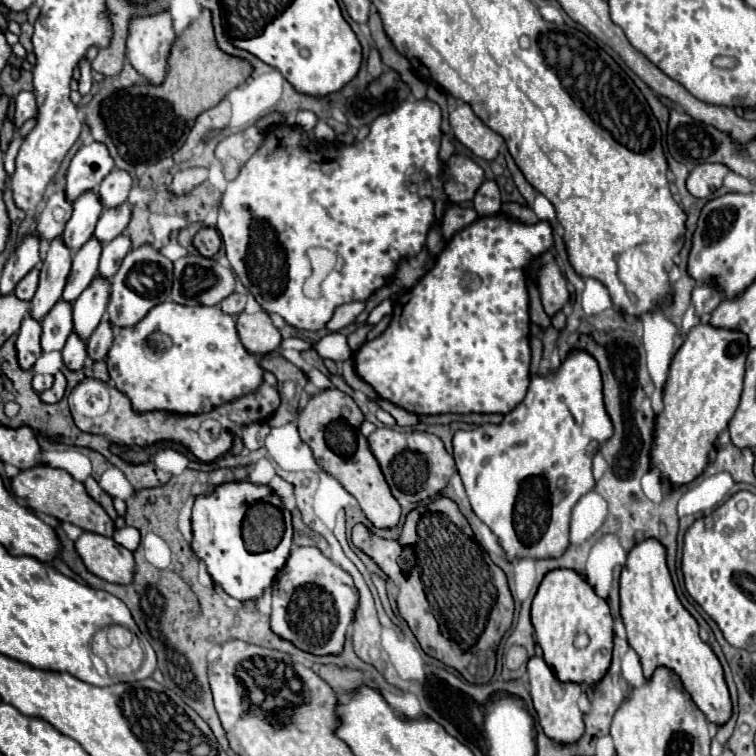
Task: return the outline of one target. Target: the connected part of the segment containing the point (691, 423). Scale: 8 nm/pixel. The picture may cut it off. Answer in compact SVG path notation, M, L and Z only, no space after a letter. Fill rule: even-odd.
M698 324L688 332L684 344L672 358L662 396L664 410L656 416L650 466L656 468L660 478L674 490L694 482L708 466L718 434L726 430L738 408L746 356L748 340L744 334Z

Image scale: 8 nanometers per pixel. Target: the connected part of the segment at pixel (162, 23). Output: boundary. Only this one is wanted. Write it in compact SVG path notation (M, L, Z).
M168 10L130 18L126 42L128 60L150 84L160 84L164 80L166 56L174 38L176 34Z

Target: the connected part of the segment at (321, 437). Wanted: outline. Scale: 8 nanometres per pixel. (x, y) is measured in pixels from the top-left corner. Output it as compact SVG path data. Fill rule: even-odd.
M330 388L320 392L316 398L310 398L308 406L298 414L298 432L300 438L310 446L318 466L330 476L334 476L346 488L346 492L358 500L362 512L372 522L372 526L394 528L398 526L400 520L400 504L392 498L388 484L380 474L380 466L376 458L372 458L372 452L368 450L366 438L358 430L362 420L364 420L362 412L354 404L354 400L348 394ZM344 406L350 410L346 418L340 412Z

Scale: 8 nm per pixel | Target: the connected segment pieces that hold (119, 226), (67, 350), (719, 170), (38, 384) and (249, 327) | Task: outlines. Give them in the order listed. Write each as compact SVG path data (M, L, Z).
M120 204L120 206L112 208L112 210L104 210L100 214L98 224L96 224L94 238L100 240L102 244L110 242L112 238L116 238L116 236L122 234L122 230L126 228L128 220L130 220L130 210L128 210L126 204Z
M74 332L68 336L66 346L62 348L62 360L66 364L68 370L72 372L80 372L86 360L86 342L80 340Z
M700 164L690 172L690 176L686 180L688 192L696 198L708 198L712 192L716 192L722 186L722 180L726 174L728 174L726 166Z
M34 374L34 378L32 378L32 388L40 394L40 392L44 392L44 390L48 390L50 386L52 386L52 376L44 376L44 374Z
M266 312L256 314L238 314L236 316L236 330L244 344L244 348L256 356L266 354L268 350L276 350L280 346L280 332L272 324L270 316Z

